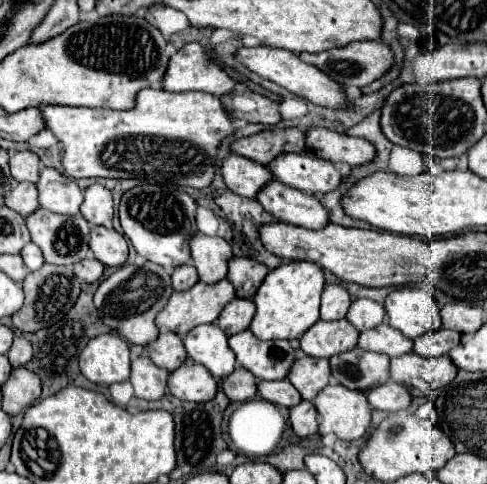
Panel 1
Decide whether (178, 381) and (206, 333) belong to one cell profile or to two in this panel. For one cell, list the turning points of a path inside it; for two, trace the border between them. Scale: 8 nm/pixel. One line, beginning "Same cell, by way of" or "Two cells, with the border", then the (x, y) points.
Two cells, with the border (188, 357), (192, 358), (192, 361), (205, 366), (208, 373), (211, 373), (213, 378), (218, 381)

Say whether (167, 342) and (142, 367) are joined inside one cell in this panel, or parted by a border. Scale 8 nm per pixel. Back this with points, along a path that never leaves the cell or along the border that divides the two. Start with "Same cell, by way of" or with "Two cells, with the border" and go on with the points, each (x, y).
Two cells, with the border (145, 353), (157, 366), (160, 366), (161, 368), (168, 370), (170, 373)

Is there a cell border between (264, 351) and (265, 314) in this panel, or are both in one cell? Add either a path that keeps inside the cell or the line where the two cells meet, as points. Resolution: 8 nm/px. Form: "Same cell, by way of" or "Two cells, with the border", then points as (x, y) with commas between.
Two cells, with the border (249, 329), (251, 329), (251, 332), (253, 332), (253, 334), (259, 340), (262, 341), (289, 341)

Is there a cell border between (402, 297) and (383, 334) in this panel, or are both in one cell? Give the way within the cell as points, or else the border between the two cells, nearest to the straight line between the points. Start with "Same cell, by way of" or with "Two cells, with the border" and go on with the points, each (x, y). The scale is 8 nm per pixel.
Two cells, with the border (386, 321), (391, 326), (393, 326), (393, 328), (400, 330), (400, 333), (403, 333), (408, 339), (411, 339), (413, 341)

